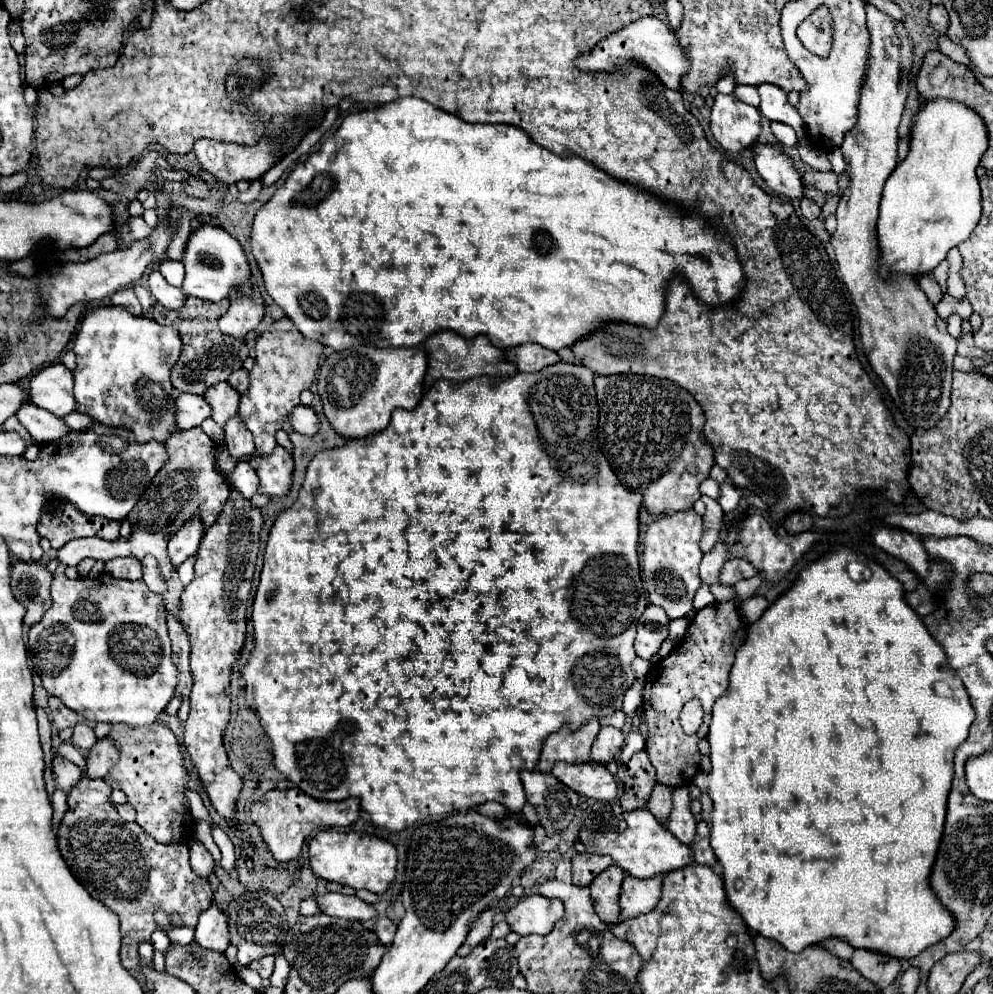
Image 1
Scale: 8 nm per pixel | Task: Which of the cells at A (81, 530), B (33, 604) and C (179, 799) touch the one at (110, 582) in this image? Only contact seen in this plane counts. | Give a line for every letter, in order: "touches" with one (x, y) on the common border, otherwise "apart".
A: apart
B: touches (48, 607)
C: touches (134, 727)

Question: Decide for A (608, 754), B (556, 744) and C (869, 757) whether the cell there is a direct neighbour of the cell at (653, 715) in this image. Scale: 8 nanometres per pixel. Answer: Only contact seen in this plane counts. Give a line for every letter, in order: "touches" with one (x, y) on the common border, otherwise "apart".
A: apart
B: apart
C: touches (728, 682)

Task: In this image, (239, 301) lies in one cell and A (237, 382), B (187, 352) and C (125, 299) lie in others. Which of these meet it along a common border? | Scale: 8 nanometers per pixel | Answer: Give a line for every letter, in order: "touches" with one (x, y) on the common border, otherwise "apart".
A: apart
B: touches (221, 330)
C: apart

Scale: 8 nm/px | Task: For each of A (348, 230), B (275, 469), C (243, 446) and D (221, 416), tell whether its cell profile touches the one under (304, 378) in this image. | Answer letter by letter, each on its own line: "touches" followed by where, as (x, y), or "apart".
A: touches (303, 334)
B: touches (266, 456)
C: touches (249, 431)
D: touches (238, 404)

